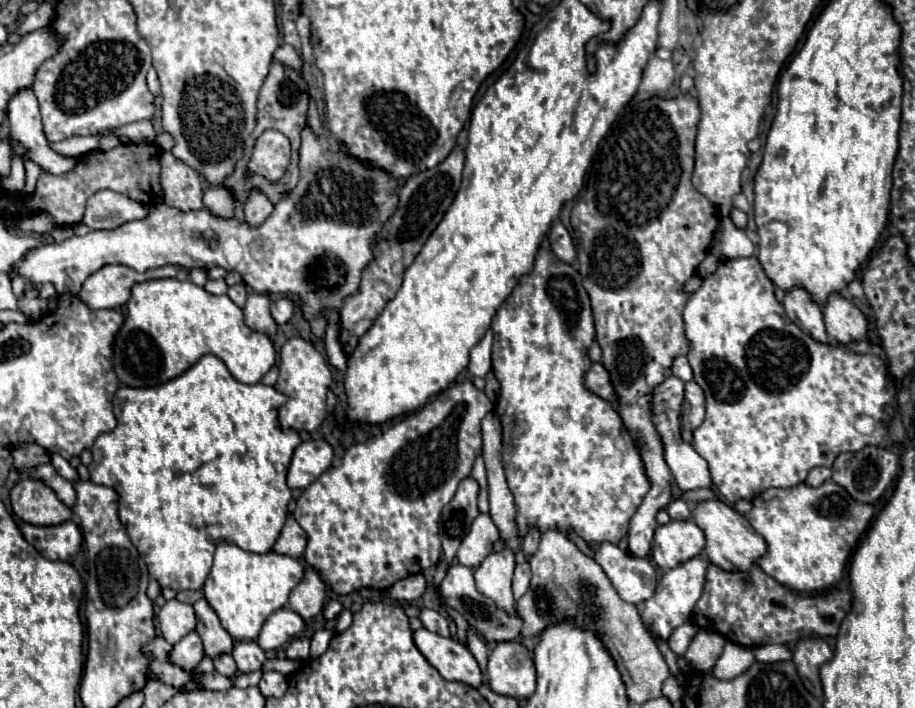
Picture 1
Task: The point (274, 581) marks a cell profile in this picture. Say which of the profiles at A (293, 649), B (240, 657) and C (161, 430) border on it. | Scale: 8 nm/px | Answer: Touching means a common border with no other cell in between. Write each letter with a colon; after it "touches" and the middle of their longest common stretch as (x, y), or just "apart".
A: apart
B: touches (245, 640)
C: touches (233, 544)

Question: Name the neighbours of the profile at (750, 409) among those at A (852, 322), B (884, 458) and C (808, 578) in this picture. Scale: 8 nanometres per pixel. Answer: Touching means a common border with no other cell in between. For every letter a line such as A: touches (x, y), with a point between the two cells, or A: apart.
A: touches (849, 343)
B: touches (852, 451)
C: touches (777, 487)

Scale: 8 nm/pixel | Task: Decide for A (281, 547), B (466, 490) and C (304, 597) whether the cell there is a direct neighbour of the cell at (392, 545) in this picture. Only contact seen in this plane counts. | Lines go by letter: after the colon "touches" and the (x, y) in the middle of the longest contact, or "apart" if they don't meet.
A: touches (303, 530)
B: touches (443, 507)
C: touches (318, 573)

